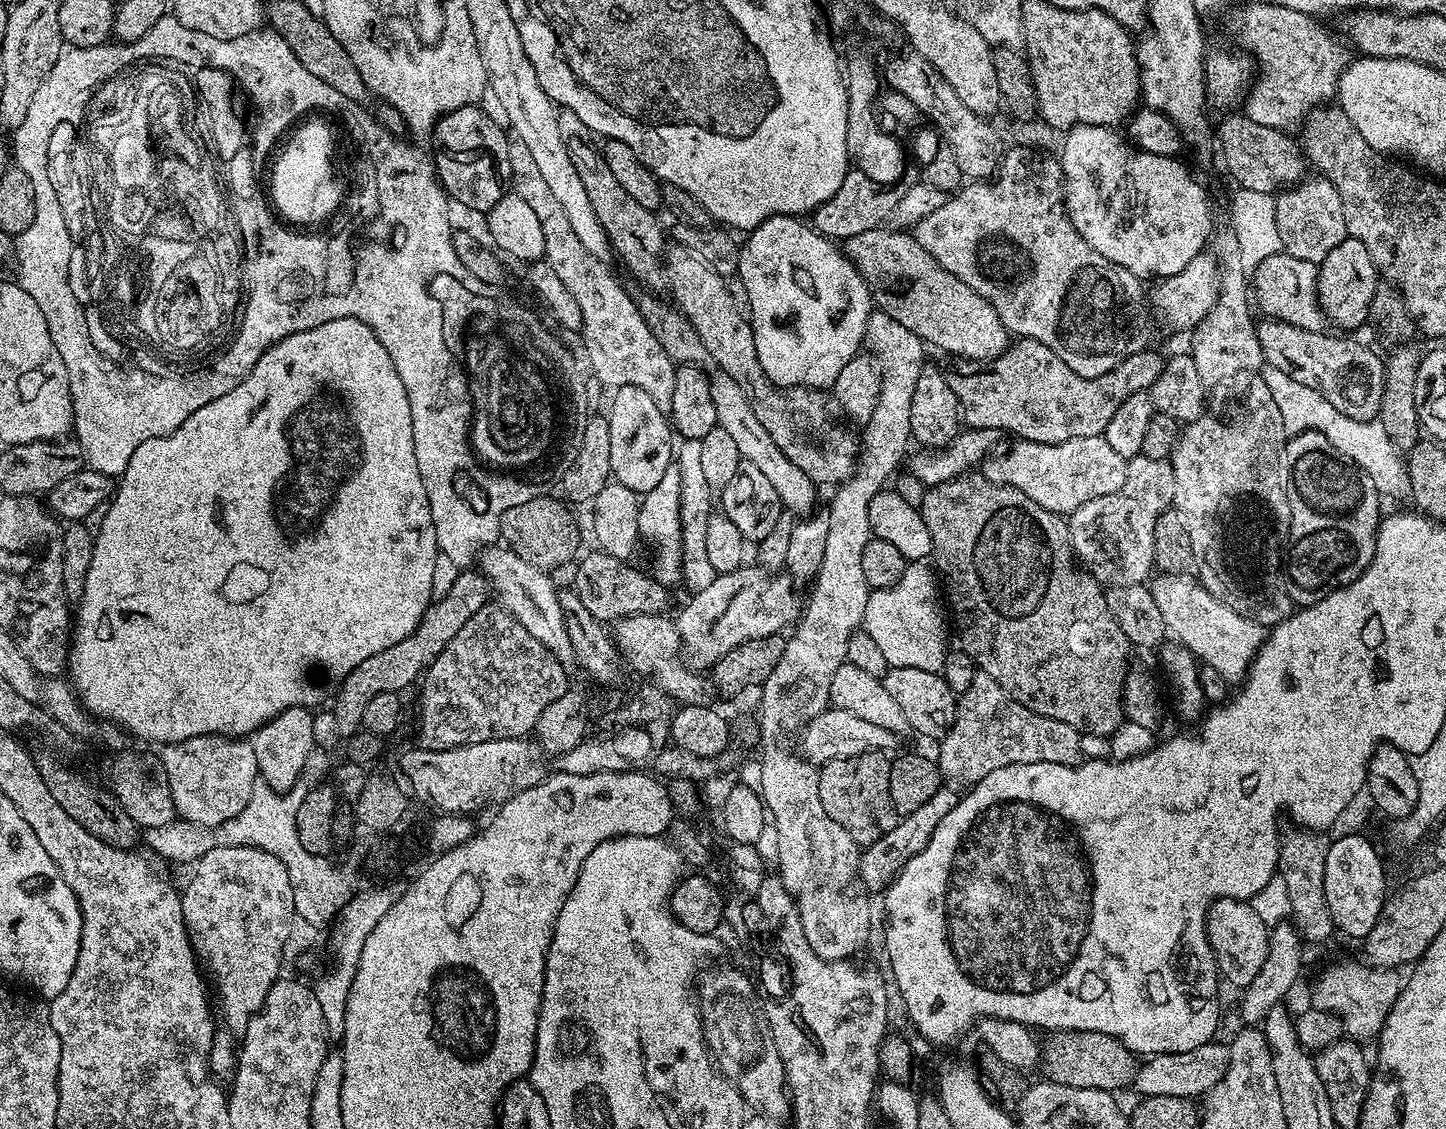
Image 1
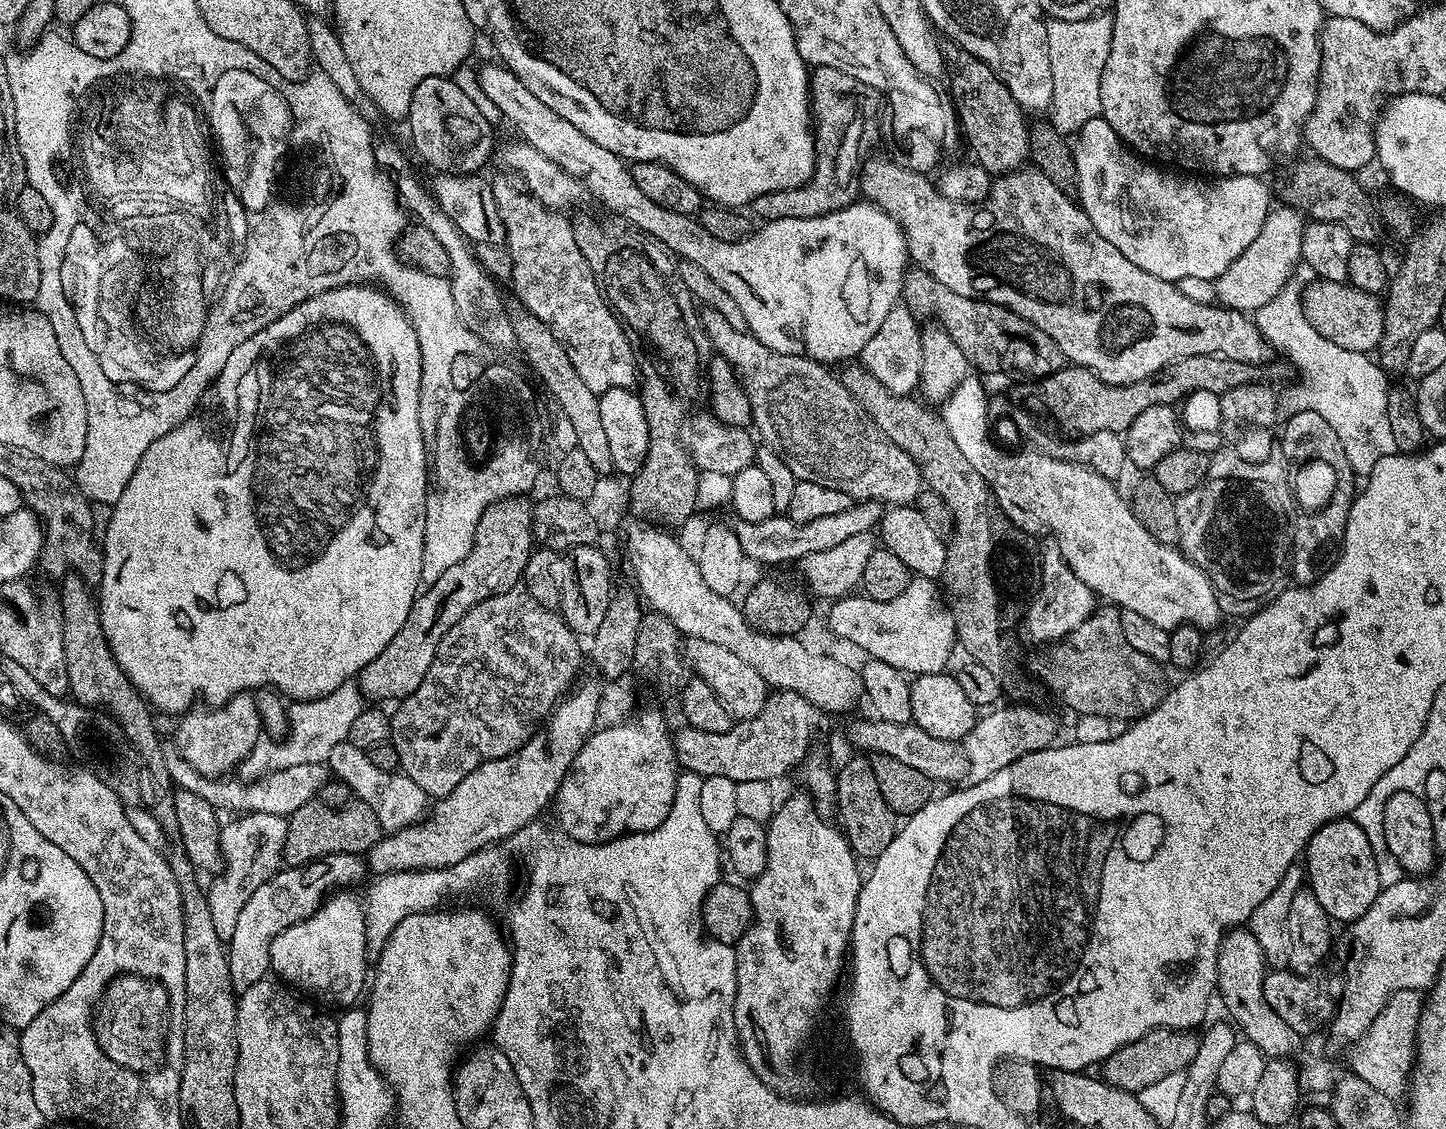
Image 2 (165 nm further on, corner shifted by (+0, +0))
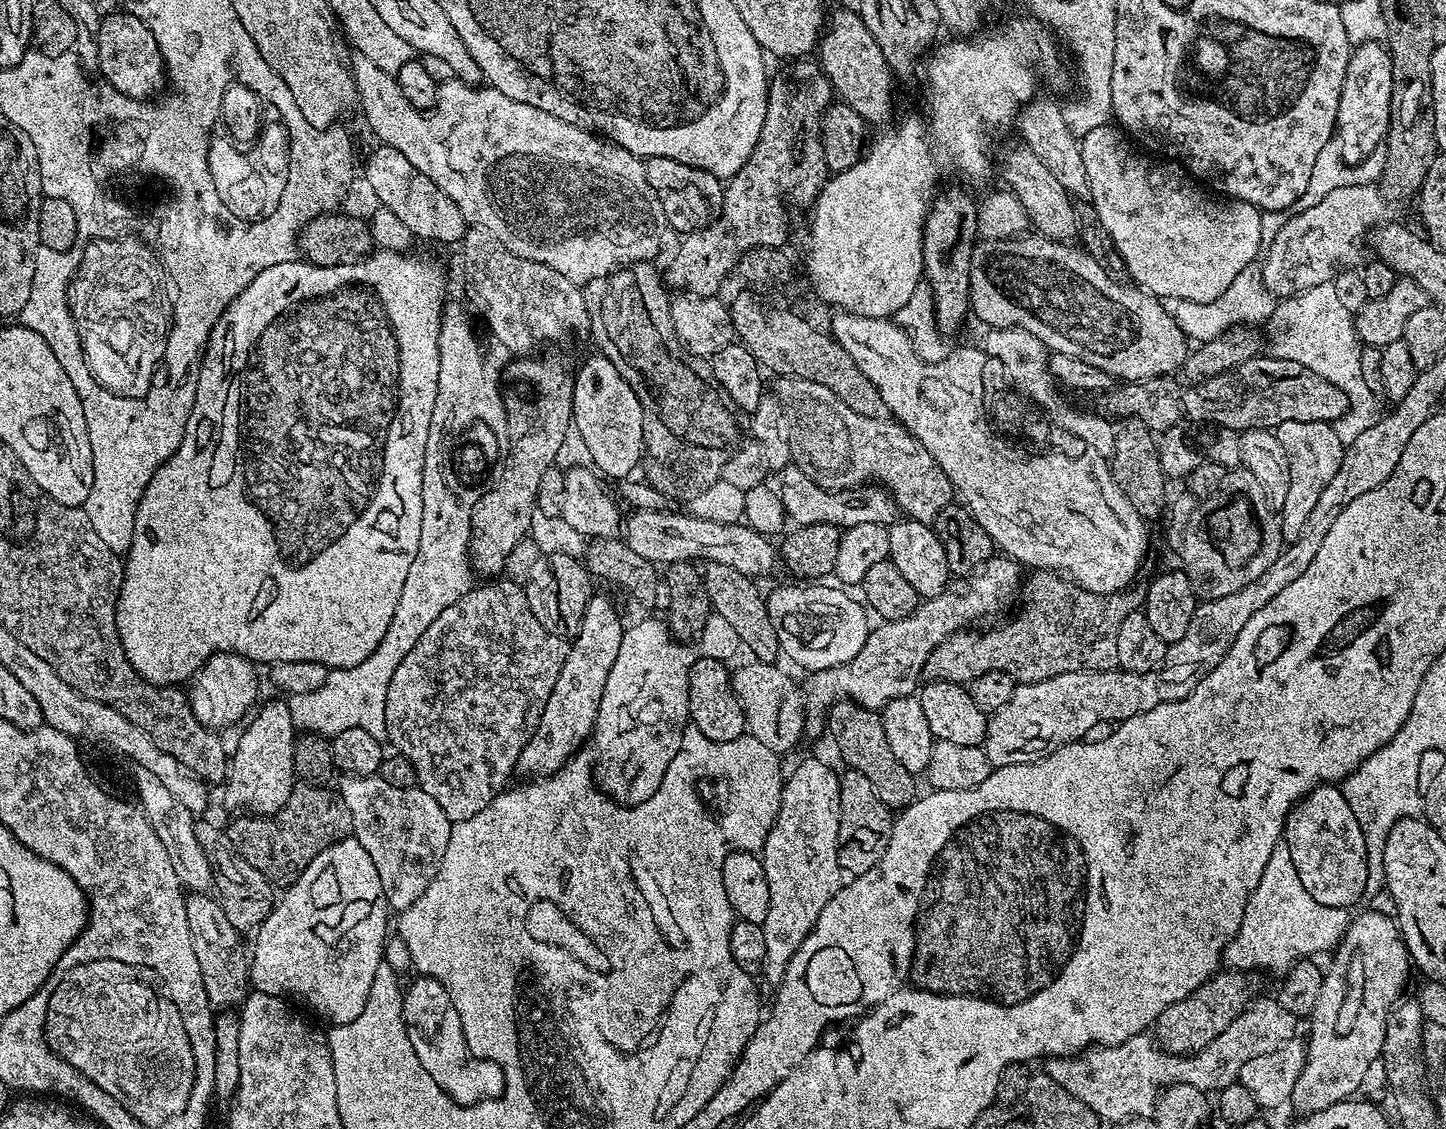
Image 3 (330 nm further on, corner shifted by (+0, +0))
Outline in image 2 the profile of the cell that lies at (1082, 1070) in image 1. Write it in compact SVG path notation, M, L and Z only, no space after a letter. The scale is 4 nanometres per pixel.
M1150 1028L1145 1036L1129 1039L1102 1065L1102 1078L1118 1090L1137 1094L1146 1086L1161 1081L1174 1071L1182 1071L1194 1062L1201 1037L1195 1031L1183 1028Z

